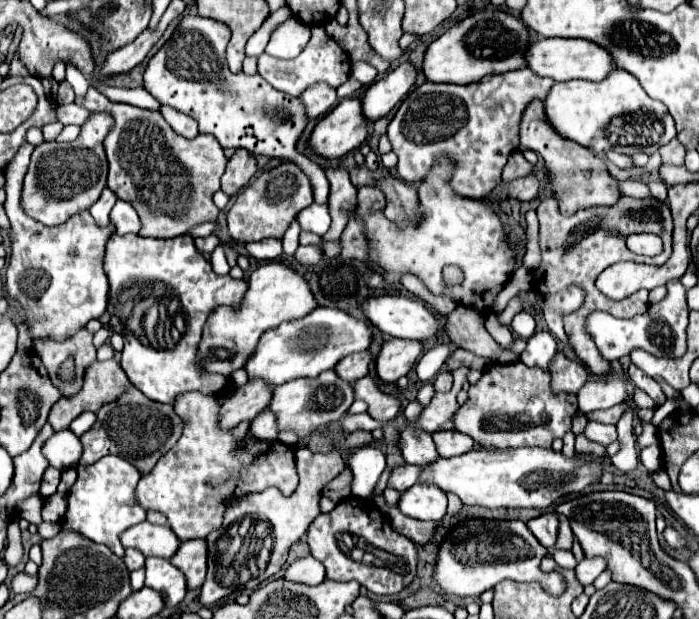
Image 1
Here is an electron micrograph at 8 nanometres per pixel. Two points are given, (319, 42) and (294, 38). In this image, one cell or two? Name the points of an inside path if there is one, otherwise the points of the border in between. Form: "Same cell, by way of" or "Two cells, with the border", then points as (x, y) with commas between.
Two cells, with the border (265, 52), (268, 55), (271, 55), (272, 57), (278, 59), (295, 59), (304, 50), (304, 47), (306, 47), (308, 41), (310, 40), (311, 26)

